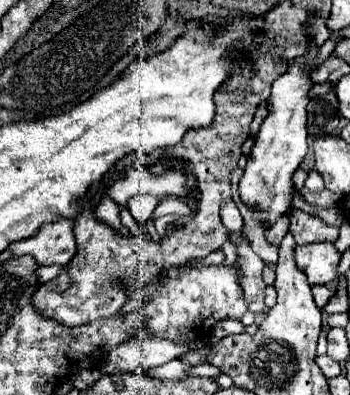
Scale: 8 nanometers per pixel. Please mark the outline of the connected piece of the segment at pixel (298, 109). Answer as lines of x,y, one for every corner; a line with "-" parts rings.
311,44
311,52
297,58
289,72
279,76
273,82
271,98
269,98
269,116
263,120
259,128
259,136
255,140
255,146
249,154
249,162
243,170
243,176
239,180
239,196
245,202
245,206
257,214
259,222
267,228
273,226
273,222
285,214
291,208
295,186
293,186
293,172
299,168
303,156
307,154
307,92
313,86
309,80
309,72
301,70
303,62
309,62
317,56
317,46

